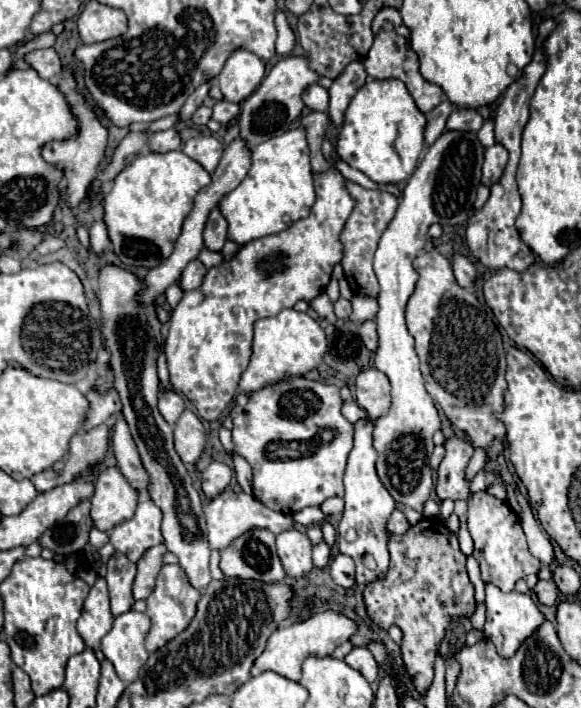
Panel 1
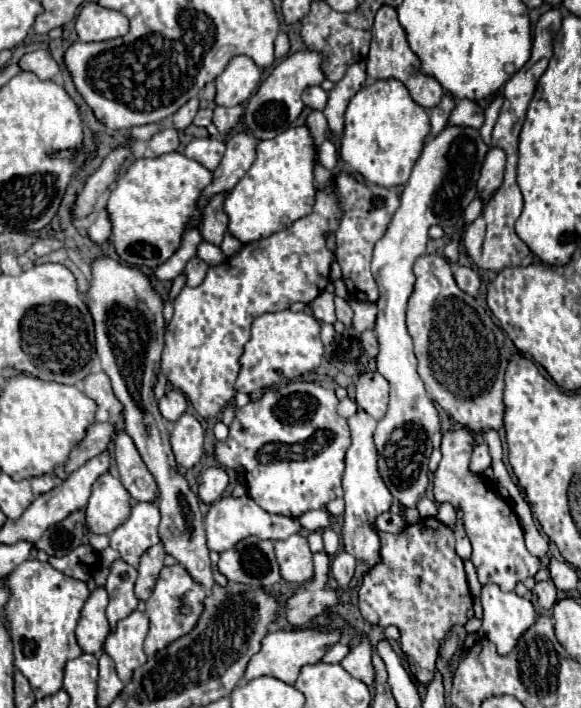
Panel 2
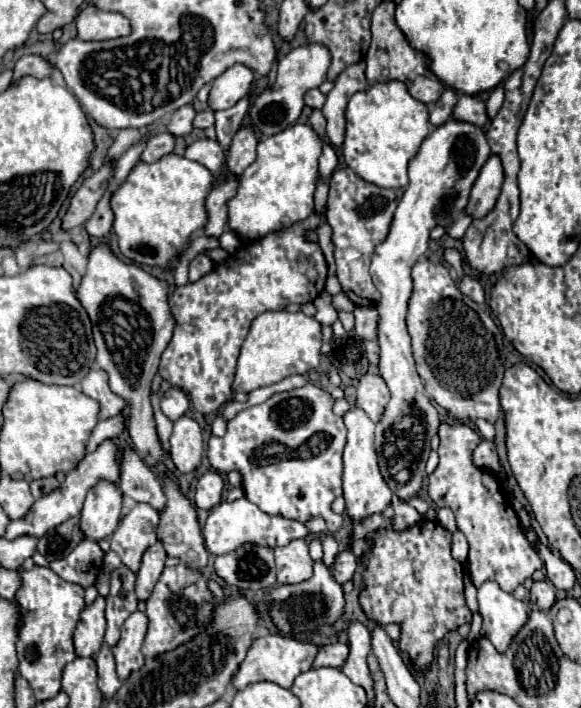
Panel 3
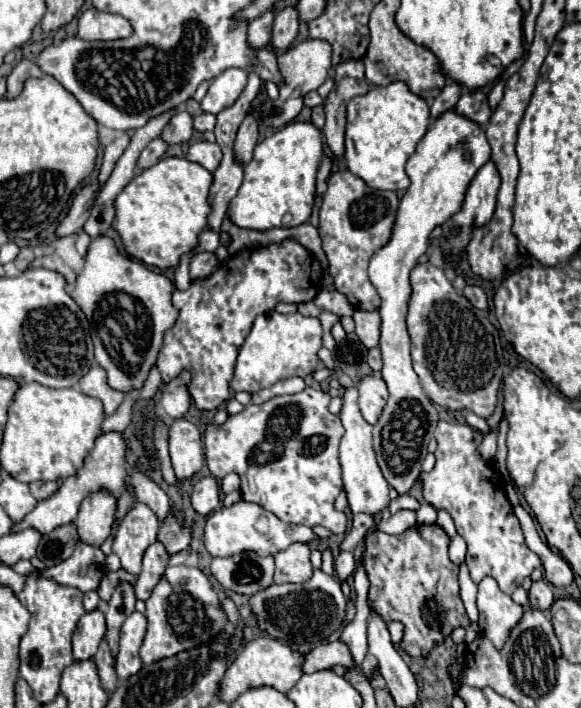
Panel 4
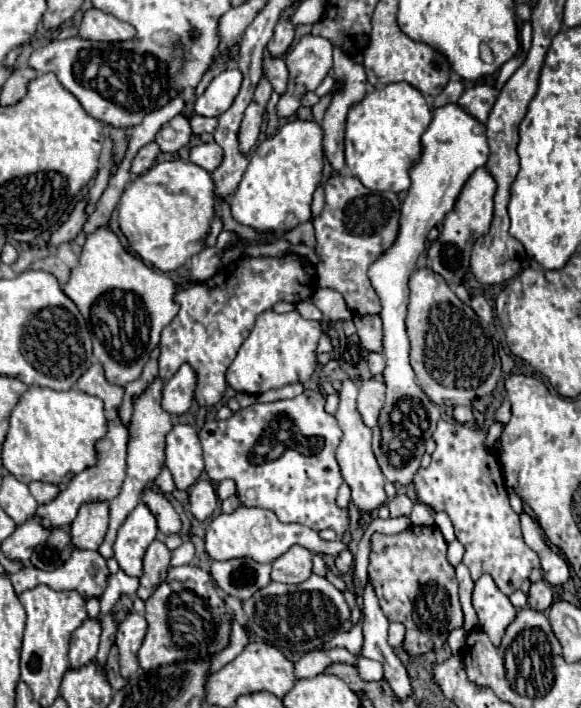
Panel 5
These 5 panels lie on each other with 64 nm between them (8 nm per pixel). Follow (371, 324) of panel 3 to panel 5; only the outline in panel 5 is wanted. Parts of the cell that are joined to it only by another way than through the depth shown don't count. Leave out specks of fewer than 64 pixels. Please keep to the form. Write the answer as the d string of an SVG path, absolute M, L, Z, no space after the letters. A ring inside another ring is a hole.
M354 316L354 324L358 328L358 336L362 346L368 352L384 352L382 346L382 320L380 316Z

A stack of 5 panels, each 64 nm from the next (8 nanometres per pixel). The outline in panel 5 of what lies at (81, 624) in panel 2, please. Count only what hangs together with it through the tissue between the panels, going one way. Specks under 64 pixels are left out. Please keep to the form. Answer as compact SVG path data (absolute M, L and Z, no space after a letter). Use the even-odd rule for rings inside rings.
M88 618L74 634L70 640L70 668L82 668L84 664L96 660L98 652L98 638L100 638L100 622Z

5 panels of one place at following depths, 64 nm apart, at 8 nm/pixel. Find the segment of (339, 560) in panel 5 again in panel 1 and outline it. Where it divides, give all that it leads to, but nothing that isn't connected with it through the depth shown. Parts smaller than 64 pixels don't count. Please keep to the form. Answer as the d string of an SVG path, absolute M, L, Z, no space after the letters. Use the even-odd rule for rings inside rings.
M336 554L330 564L330 574L338 586L352 588L354 586L354 560L350 556Z

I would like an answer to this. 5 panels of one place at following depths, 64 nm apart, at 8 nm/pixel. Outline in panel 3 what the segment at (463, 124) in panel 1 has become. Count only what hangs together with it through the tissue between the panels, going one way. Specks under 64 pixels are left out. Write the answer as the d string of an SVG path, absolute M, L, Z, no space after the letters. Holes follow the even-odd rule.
M462 94L456 108L454 108L454 114L452 114L456 120L462 120L462 122L470 122L470 124L476 124L476 126L484 126L488 122L488 114L486 114L486 102L480 98L480 96L468 96L468 94Z

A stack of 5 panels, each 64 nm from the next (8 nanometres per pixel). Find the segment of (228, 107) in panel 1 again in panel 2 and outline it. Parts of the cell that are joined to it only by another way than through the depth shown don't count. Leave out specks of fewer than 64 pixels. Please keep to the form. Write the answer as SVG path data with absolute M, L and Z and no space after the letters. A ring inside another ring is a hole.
M238 104L238 106L232 106L232 108L220 108L220 106L216 106L214 108L214 124L216 124L216 128L218 128L218 132L222 134L222 136L226 136L226 134L230 134L234 128L236 128L236 124L242 120L242 114L244 114L244 106L242 104Z

